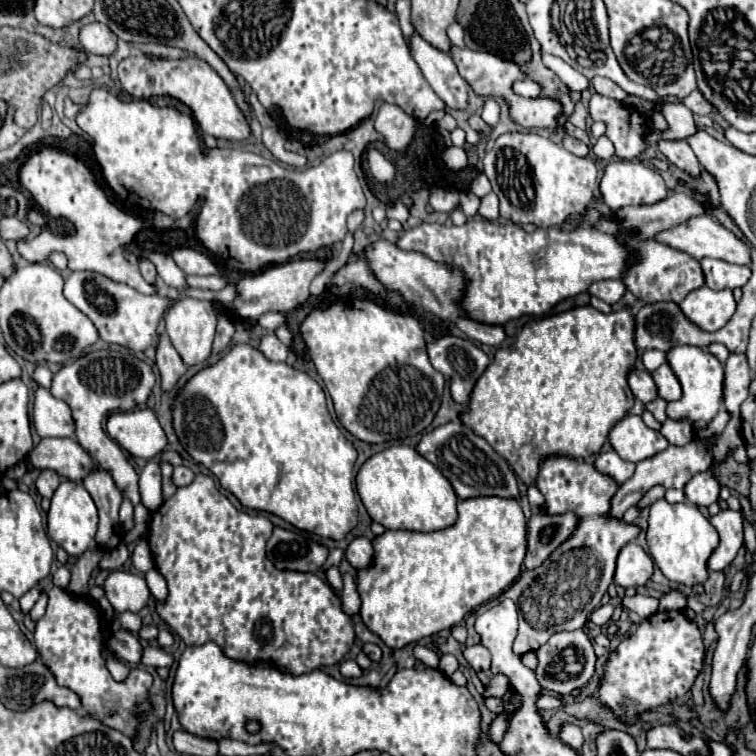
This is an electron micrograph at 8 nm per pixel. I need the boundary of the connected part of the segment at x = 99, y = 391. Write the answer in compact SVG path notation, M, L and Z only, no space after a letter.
M103 349L103 351L91 351L79 357L77 361L63 365L53 375L53 383L49 387L53 397L63 399L71 407L73 419L77 423L77 433L75 433L77 441L83 445L83 449L87 449L95 457L101 469L105 469L113 477L115 485L123 491L123 495L133 505L141 503L139 485L137 485L139 475L131 465L131 461L125 457L123 449L107 435L105 419L113 411L133 411L145 405L153 385L155 385L155 375L145 361L133 357L131 353L117 353L117 351Z

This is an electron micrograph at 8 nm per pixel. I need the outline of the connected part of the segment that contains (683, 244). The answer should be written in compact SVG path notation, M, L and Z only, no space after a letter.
M701 215L701 219L689 219L689 223L681 223L681 227L673 227L673 231L663 231L661 235L655 235L655 239L661 239L661 243L669 243L671 247L677 247L681 251L689 251L691 255L697 255L697 259L713 257L727 263L751 265L751 247L711 215Z

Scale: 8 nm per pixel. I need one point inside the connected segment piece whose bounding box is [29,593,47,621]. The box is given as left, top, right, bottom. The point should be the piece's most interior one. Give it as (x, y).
(38, 611)

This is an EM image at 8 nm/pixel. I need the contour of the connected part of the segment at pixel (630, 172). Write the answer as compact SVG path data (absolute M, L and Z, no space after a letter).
M611 161L605 167L599 189L611 209L657 203L667 195L659 171L641 161Z

